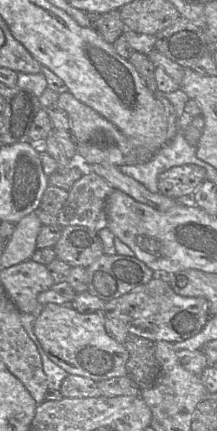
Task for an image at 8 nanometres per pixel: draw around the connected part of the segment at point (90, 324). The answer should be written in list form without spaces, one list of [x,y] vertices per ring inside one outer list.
[[[49,303],[36,314],[34,333],[48,358],[68,374],[90,378],[95,382],[126,375],[128,351],[106,333],[101,312],[82,314],[70,304]]]

